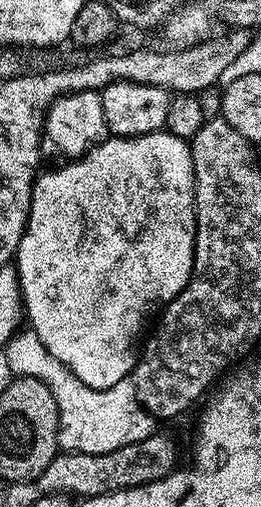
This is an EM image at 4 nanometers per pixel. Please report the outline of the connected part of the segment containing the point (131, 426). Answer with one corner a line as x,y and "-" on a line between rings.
33,340
33,373
30,377
41,380
55,397
61,423
57,447
61,452
102,456
111,450
119,450
124,444
139,442
154,435
154,417
139,402
132,379
115,382
115,386
107,390
91,390
91,386
79,382
73,371
63,366
59,358
52,356
47,346
43,346
39,340

